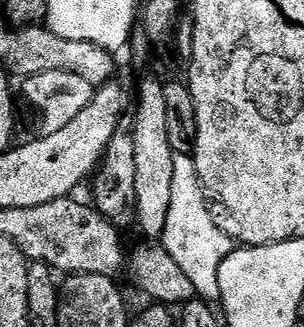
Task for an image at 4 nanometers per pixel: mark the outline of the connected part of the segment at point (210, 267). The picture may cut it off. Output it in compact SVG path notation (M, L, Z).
M176 154L172 202L169 203L169 214L161 244L193 283L196 294L202 300L215 301L220 295L220 265L234 252L235 241L214 223L210 204L207 205L206 200L208 201L206 192L196 175L194 158L190 154Z

